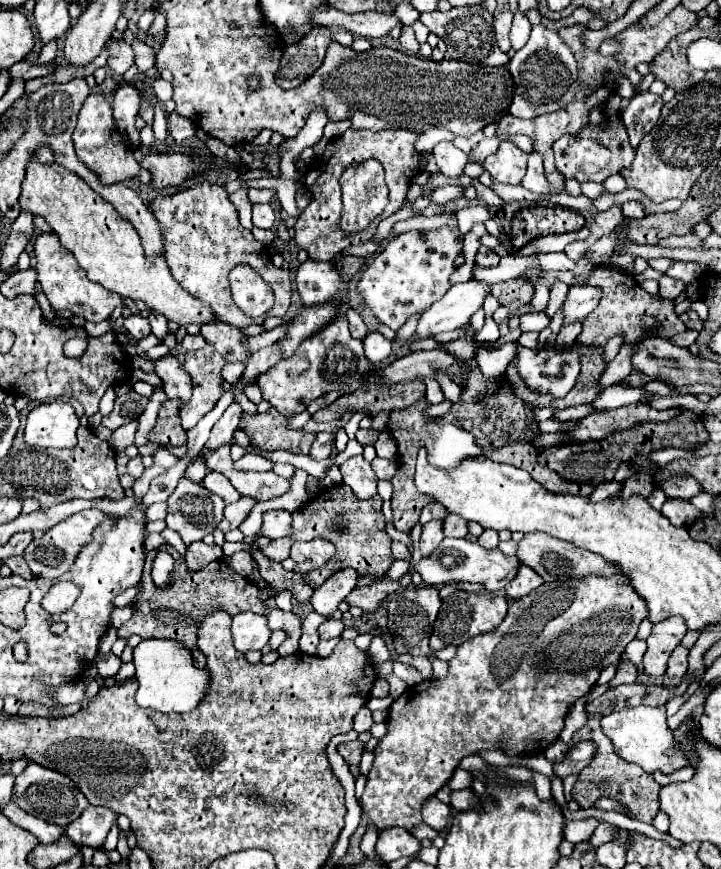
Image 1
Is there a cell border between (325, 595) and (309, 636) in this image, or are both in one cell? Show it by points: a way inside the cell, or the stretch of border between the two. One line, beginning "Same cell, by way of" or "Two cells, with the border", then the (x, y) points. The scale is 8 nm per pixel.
Two cells, with the border (310, 610), (313, 610), (314, 612), (317, 612), (321, 615), (325, 615), (325, 617)

